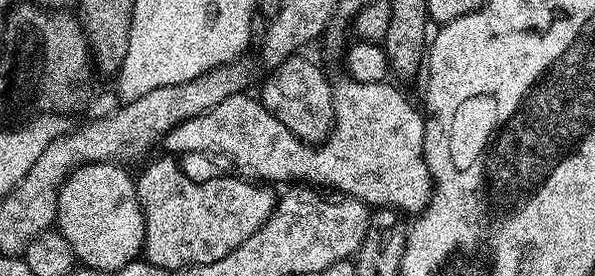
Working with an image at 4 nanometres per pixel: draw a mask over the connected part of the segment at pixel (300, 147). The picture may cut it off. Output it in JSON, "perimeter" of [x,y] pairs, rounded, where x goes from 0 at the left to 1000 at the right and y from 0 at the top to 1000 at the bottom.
{"perimeter":[[[647,290],[635,304],[576,293],[560,308],[558,373],[565,435],[556,486],[536,522],[506,514],[504,496],[487,478],[487,464],[481,464],[481,449],[462,428],[437,366],[429,351],[417,355],[418,344],[408,337],[373,362],[366,391],[353,391],[353,406],[339,420],[326,420],[299,449],[274,504],[272,529],[289,565],[303,565],[308,543],[316,558],[378,558],[407,612],[418,616],[424,627],[418,634],[435,638],[457,667],[484,656],[491,667],[529,667],[558,696],[587,703],[590,717],[600,717],[625,754],[657,754],[681,779],[704,779],[706,764],[719,750],[728,681],[726,627],[713,576],[714,417],[704,395],[699,402],[691,362],[669,315],[657,312],[657,293]]]}

